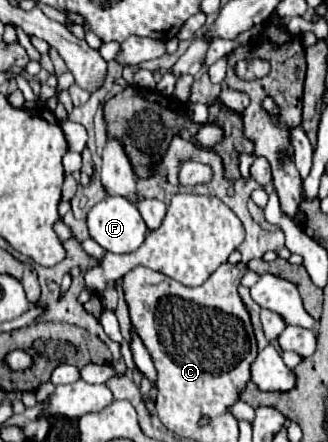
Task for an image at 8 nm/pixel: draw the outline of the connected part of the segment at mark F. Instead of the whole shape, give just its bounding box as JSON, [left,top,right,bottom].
[88,196,148,254]

